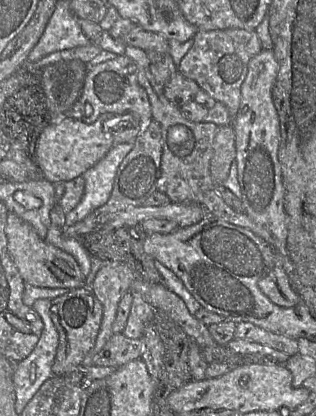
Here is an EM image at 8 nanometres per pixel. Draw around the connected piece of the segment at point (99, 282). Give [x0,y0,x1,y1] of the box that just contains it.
[81,262,135,368]

